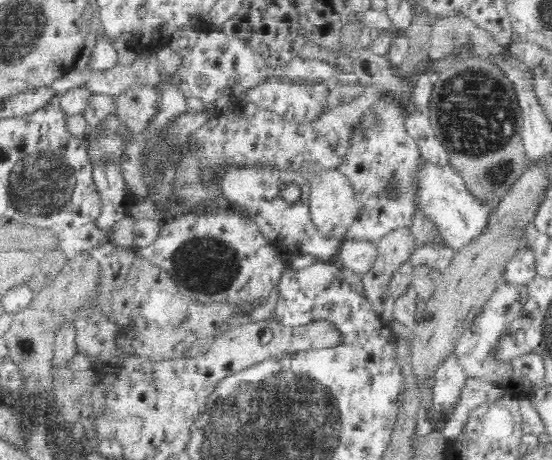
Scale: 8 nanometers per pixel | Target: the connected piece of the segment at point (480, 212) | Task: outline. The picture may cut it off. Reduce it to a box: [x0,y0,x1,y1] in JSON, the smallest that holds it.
[417,157,498,251]

